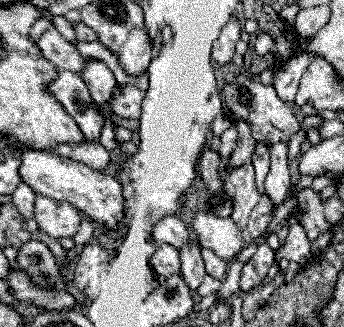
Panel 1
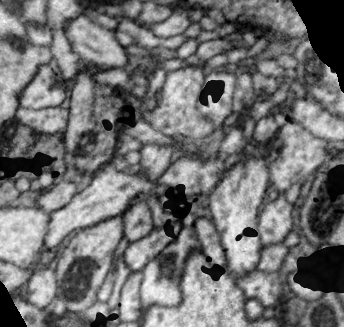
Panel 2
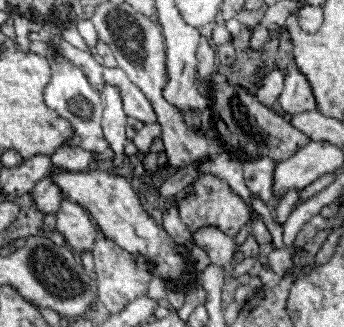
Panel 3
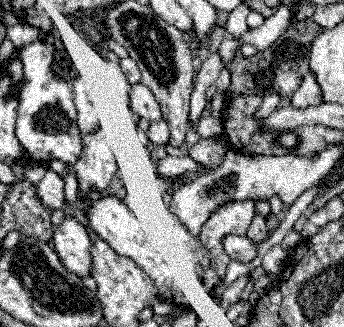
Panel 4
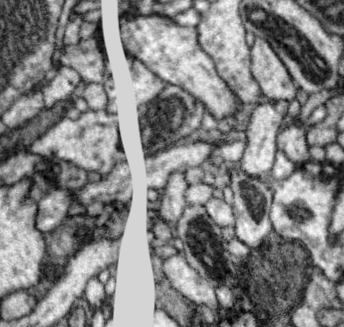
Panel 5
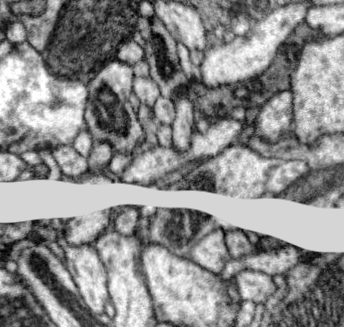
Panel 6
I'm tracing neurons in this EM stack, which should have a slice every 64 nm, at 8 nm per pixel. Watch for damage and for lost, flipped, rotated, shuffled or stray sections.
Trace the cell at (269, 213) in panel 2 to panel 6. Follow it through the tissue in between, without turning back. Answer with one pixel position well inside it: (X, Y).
(88, 274)

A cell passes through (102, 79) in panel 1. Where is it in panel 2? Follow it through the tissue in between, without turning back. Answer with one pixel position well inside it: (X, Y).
(137, 255)

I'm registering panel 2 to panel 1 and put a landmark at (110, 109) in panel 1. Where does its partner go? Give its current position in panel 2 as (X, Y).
(152, 230)

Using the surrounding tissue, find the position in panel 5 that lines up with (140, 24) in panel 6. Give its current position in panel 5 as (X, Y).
(225, 271)

